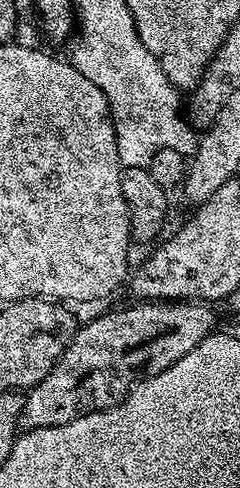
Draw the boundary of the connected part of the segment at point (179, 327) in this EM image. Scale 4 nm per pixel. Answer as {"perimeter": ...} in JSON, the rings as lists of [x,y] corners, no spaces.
{"perimeter":[[[138,299],[127,309],[114,309],[111,313],[102,313],[95,321],[81,326],[74,334],[72,343],[60,355],[56,367],[40,379],[25,394],[22,403],[20,425],[23,430],[43,429],[44,427],[60,427],[64,423],[72,423],[89,413],[104,411],[119,405],[145,376],[160,375],[160,371],[168,371],[176,359],[184,359],[188,351],[192,351],[205,337],[215,332],[214,313],[209,304],[200,301],[148,301]]]}

